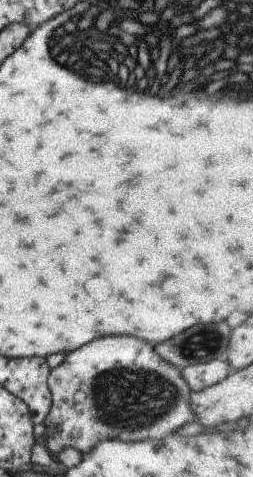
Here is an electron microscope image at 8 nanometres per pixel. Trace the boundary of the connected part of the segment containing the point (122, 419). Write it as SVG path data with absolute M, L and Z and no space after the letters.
M105 336L97 338L81 348L69 352L63 362L49 369L47 388L50 392L50 409L43 425L53 424L56 430L50 437L42 435L44 446L50 455L57 456L59 448L71 446L80 453L88 451L96 442L104 438L118 438L122 441L163 438L185 422L193 421L194 415L188 408L191 392L180 377L180 369L159 360L149 344L131 336Z

